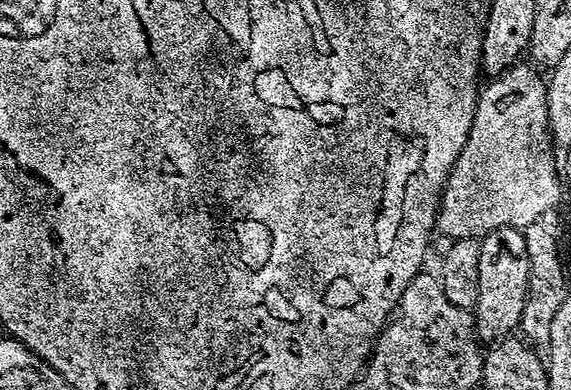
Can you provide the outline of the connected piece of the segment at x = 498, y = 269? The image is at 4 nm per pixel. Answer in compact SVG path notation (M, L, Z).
M498 226L479 239L479 247L477 304L473 311L475 329L484 343L495 344L518 327L523 315L529 288L529 254L525 252L523 230L517 226Z

